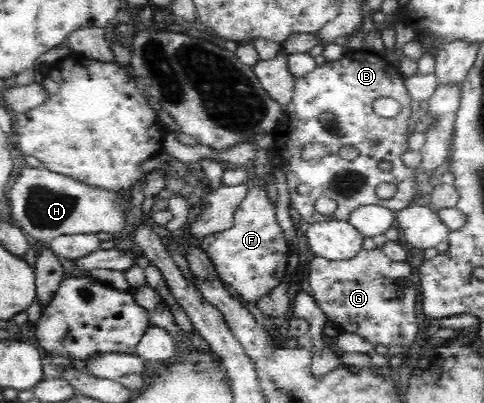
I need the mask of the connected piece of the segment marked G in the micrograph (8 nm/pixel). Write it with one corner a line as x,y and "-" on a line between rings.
381,248
359,251
345,260
328,260
315,256
309,262
307,278
312,297
328,320
337,323
340,333
354,333
376,345
408,347
418,333
416,319
416,286
406,289
398,281
412,275
412,264
394,261

